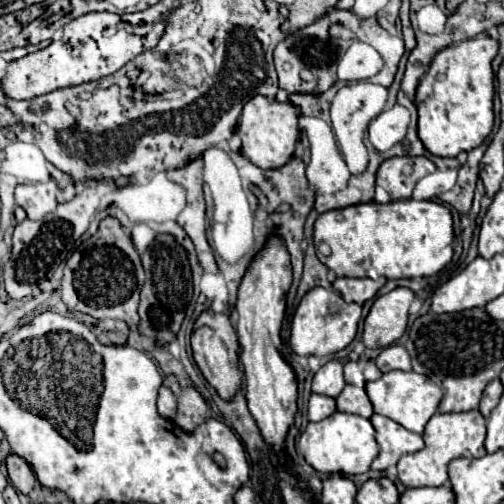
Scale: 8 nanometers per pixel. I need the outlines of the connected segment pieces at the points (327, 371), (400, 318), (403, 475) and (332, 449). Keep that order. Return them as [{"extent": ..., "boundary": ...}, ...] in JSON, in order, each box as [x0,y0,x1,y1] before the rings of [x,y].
[{"extent":[312,361,346,397],"boundary":[[[328,361],[324,367],[320,367],[320,371],[314,375],[312,381],[312,393],[320,393],[328,397],[338,397],[344,387],[346,381],[340,361]]]},{"extent":[362,287,414,349],"boundary":[[[396,287],[374,301],[362,333],[362,341],[368,349],[390,347],[404,335],[412,299],[414,293],[408,287]]]},{"extent":[398,411,486,487],"boundary":[[[474,411],[464,413],[436,413],[430,417],[424,429],[424,449],[416,453],[408,453],[398,461],[398,479],[406,487],[426,487],[426,485],[444,485],[448,483],[448,463],[456,457],[484,457],[484,439],[486,439],[486,419],[484,415]]]},{"extent":[298,411,378,475],"boundary":[[[336,411],[334,415],[318,421],[318,423],[308,423],[306,431],[300,435],[298,441],[300,453],[304,459],[320,473],[342,473],[342,475],[356,475],[356,473],[366,473],[370,469],[370,463],[378,455],[378,443],[374,439],[374,427],[368,419],[360,415],[350,415]]]}]

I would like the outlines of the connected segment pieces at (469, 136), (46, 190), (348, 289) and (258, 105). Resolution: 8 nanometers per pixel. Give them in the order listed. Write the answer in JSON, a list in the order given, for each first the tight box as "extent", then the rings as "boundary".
[{"extent":[414,33,498,157],"boundary":[[[482,33],[482,35],[476,35],[474,39],[468,39],[458,45],[450,45],[450,47],[442,49],[430,63],[426,75],[420,79],[420,83],[416,87],[414,103],[418,109],[418,137],[432,155],[456,157],[462,151],[472,151],[474,147],[482,145],[482,141],[490,135],[490,131],[494,127],[492,59],[496,53],[498,53],[498,41],[492,39],[490,35]]]},{"extent":[16,179,58,219],"boundary":[[[54,179],[46,183],[32,183],[32,185],[18,185],[16,187],[16,203],[26,209],[30,219],[42,219],[56,209],[56,191],[58,185]]]},{"extent":[332,277,382,305],"boundary":[[[338,277],[334,283],[332,283],[334,291],[340,293],[348,303],[358,303],[362,305],[364,301],[372,299],[378,289],[382,287],[380,281],[374,281],[374,279],[348,279],[348,277]]]},{"extent":[238,95,300,169],"boundary":[[[256,95],[244,105],[244,111],[238,121],[238,135],[242,139],[242,153],[262,169],[278,169],[286,165],[296,149],[296,141],[300,137],[298,129],[300,107],[290,101],[276,101],[264,95]]]}]

